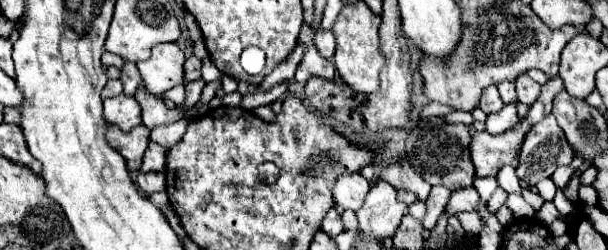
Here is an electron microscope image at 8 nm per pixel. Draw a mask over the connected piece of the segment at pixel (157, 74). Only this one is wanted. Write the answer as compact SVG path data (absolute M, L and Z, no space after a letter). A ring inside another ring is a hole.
M156 44L152 56L138 64L144 86L162 96L166 90L184 84L184 52L178 44Z

